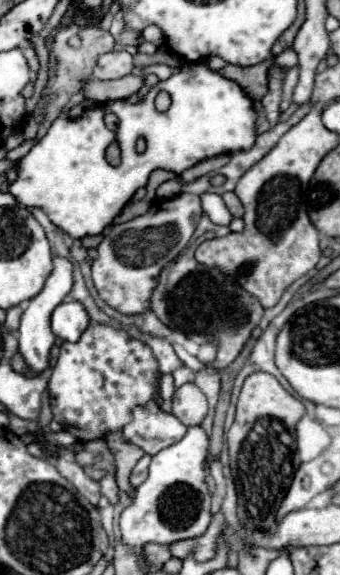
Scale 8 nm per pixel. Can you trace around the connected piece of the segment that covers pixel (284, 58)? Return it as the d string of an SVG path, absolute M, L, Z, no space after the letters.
M286 49L286 51L280 53L280 55L274 59L274 63L268 67L268 77L270 77L272 67L276 67L276 65L280 65L280 67L284 67L284 69L290 69L290 67L294 67L296 63L298 63L298 57L296 57L294 49Z

